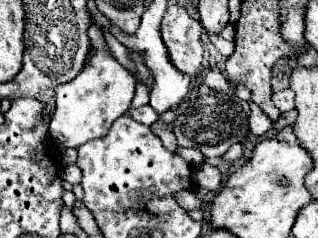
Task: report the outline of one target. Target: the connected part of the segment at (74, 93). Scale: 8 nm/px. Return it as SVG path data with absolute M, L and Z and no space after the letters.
M89 28L89 38L91 38L91 46L97 48L89 64L83 66L77 78L55 88L57 100L49 122L49 136L57 146L63 148L79 148L89 140L107 136L111 124L131 108L131 100L135 94L133 74L127 72L119 62L115 62L115 58L111 56L105 44L101 30Z

